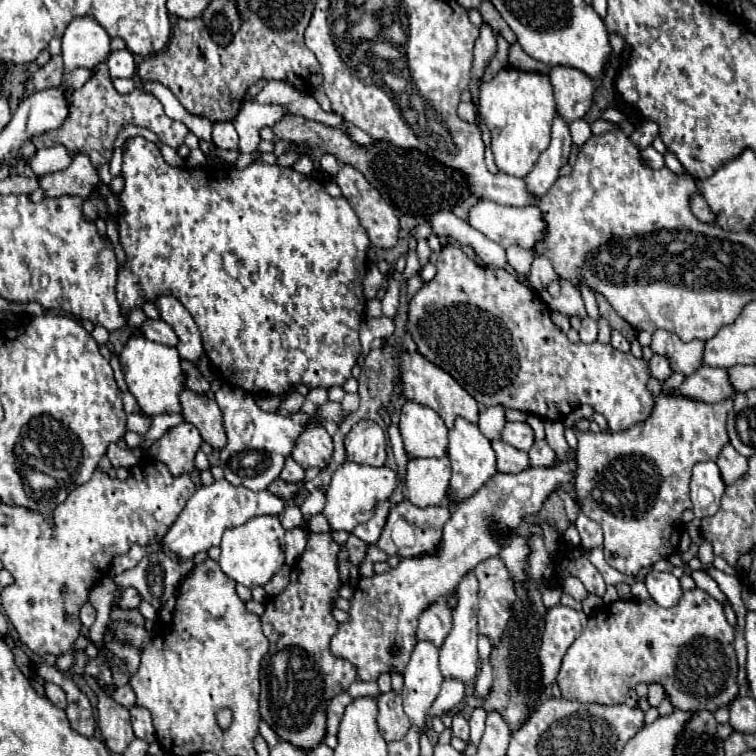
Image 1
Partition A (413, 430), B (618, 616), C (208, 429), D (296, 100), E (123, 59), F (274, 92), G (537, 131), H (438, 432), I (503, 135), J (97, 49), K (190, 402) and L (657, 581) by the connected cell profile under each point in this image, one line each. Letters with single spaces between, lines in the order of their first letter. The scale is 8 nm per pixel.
A H
B
C K
D F
E
G I
J
L

